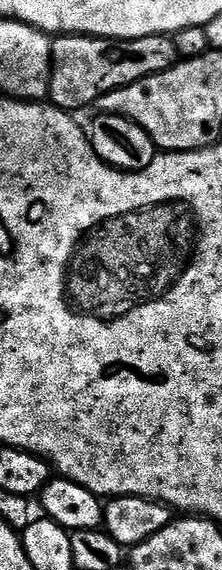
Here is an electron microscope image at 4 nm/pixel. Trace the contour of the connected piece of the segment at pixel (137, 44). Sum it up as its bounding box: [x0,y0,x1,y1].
[48,35,178,113]

